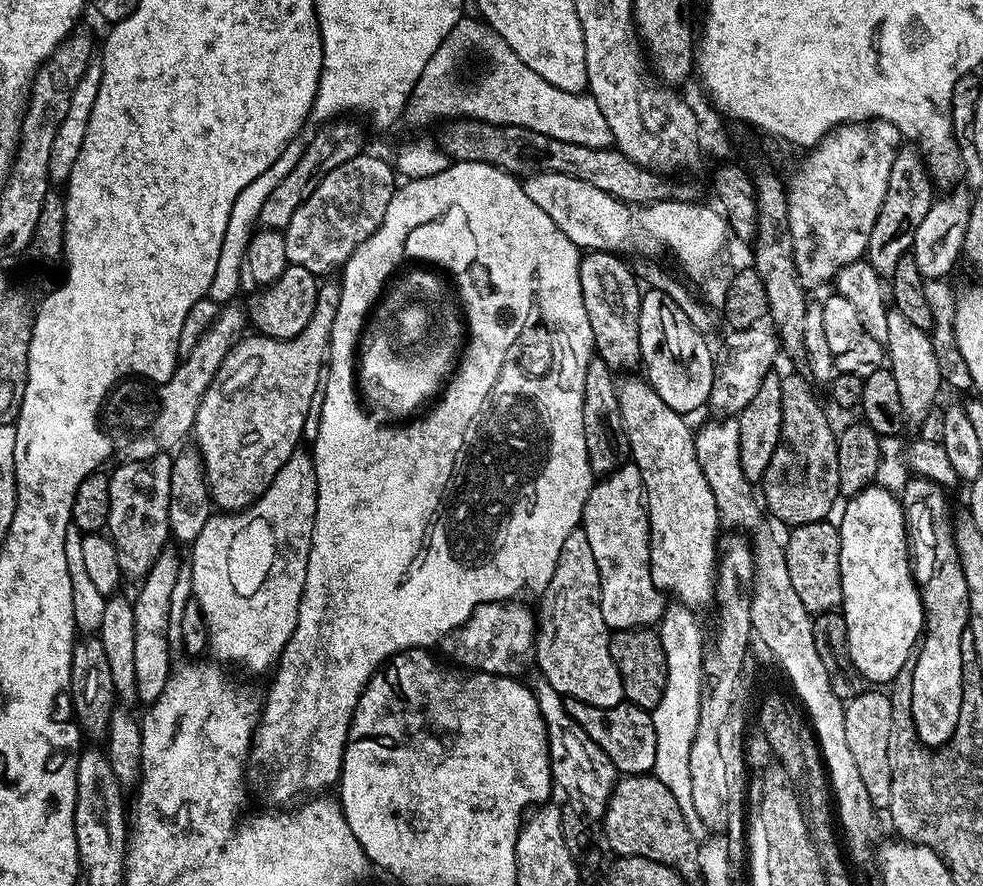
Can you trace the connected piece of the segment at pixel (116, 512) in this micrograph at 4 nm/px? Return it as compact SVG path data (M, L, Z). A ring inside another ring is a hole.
M164 455L155 456L142 462L124 462L110 472L110 518L108 519L107 535L118 538L116 553L118 566L125 577L136 576L142 578L156 565L166 548L166 541L162 534L170 534L168 530L168 508L164 505ZM152 472L154 478L154 500L146 500L136 492L136 484L140 484L142 474ZM142 506L144 510L134 508Z

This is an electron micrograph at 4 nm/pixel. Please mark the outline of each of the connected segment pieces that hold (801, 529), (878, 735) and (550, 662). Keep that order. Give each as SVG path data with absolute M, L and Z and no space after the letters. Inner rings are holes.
M831 519L797 524L791 529L788 541L783 541L790 583L811 614L837 611L843 605L842 570L840 569L840 530Z
M869 690L844 704L846 744L858 764L872 806L886 810L892 793L892 698L887 691Z
M583 527L573 530L570 538L562 542L558 566L554 566L554 574L542 595L544 601L540 604L540 612L538 608L534 645L539 675L558 690L561 698L586 702L599 708L613 708L625 703L622 678L608 649L610 629L602 618L598 562L594 562L594 550L590 550Z

